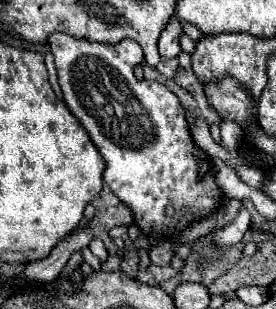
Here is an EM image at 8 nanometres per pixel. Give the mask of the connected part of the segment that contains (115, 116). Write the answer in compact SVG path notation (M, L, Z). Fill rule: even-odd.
M54 34L54 60L66 106L80 120L82 128L88 132L106 162L104 182L128 208L132 208L134 222L146 234L170 234L174 224L182 218L184 208L190 208L194 214L216 214L224 198L214 182L212 158L208 160L208 154L194 144L186 122L186 108L180 98L162 82L136 80L134 66L142 64L140 44L134 40L122 40L120 44L96 44L76 40L68 34ZM166 204L176 208L174 218L164 216Z

